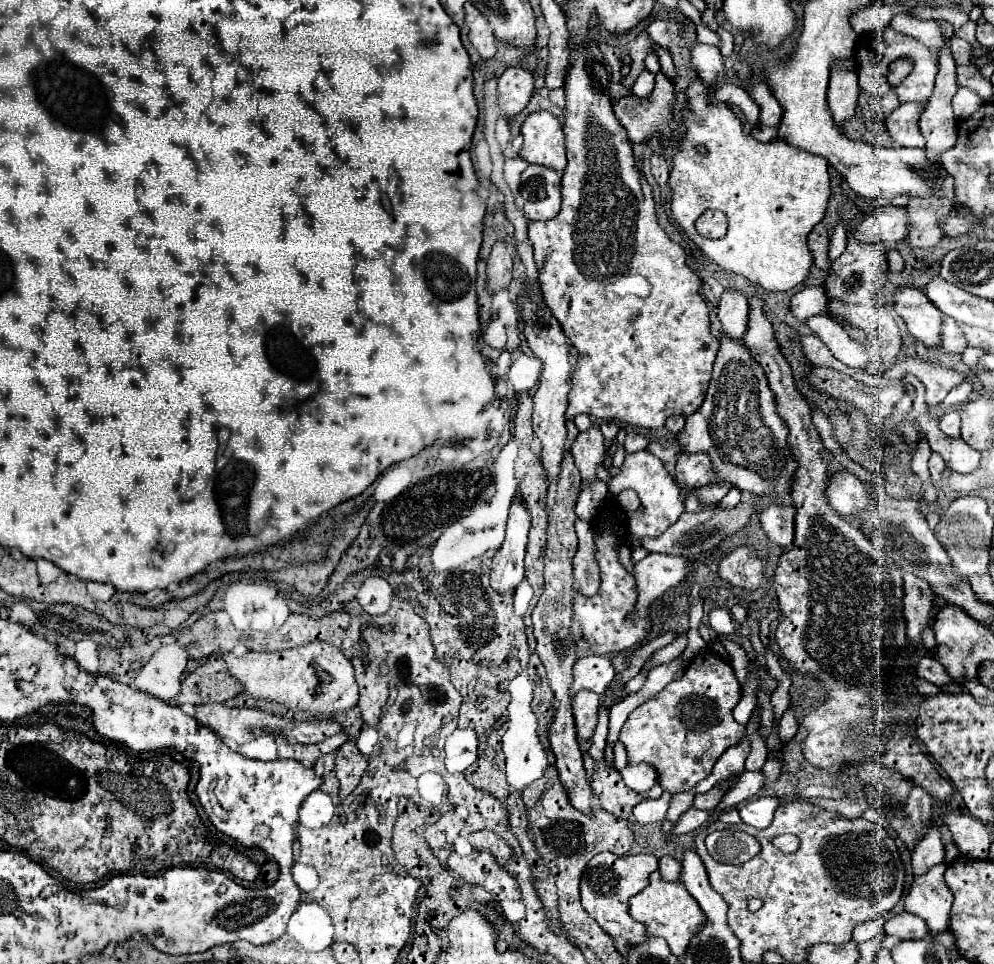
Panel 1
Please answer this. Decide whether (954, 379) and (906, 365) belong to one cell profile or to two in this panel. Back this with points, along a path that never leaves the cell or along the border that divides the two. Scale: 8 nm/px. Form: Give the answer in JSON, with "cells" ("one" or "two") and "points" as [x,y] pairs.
{"cells":"one","points":[[930,373]]}

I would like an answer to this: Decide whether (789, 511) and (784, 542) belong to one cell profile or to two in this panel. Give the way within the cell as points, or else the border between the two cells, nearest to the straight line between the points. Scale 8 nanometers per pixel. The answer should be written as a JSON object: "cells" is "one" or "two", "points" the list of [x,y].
{"cells":"one","points":[[789,527]]}

